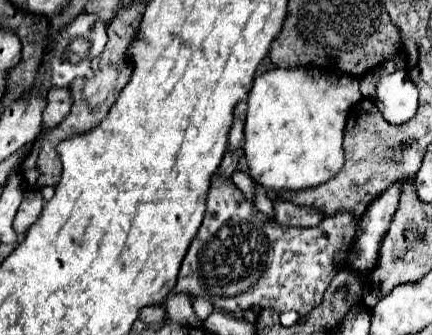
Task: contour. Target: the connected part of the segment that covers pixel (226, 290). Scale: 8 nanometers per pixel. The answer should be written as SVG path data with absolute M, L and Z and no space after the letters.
M219 173L213 175L211 187L205 199L205 217L199 233L189 245L189 251L181 263L177 285L173 293L187 293L193 297L205 297L215 307L215 311L227 311L239 315L251 307L275 309L277 313L297 311L299 315L309 313L323 301L323 293L337 271L345 269L351 243L357 235L357 221L349 213L337 213L335 217L325 217L317 227L283 227L277 221L261 213L253 201L235 187L235 183Z

